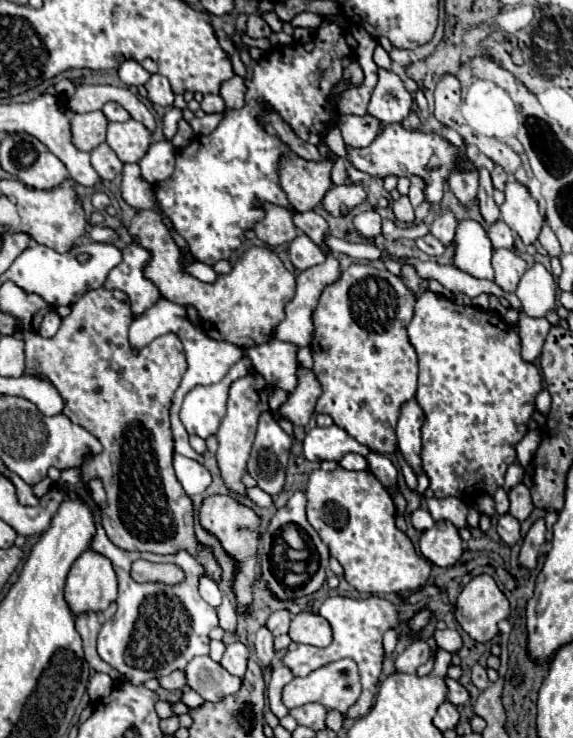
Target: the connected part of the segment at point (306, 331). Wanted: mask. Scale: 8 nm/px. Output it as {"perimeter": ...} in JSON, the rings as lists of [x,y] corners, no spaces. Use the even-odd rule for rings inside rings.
{"perimeter":[[[328,252],[328,258],[326,262],[318,264],[318,266],[312,266],[308,268],[306,272],[300,272],[298,274],[298,286],[296,286],[296,296],[286,304],[284,308],[284,320],[274,328],[274,338],[282,340],[282,342],[292,342],[292,344],[298,344],[298,346],[310,346],[310,340],[312,340],[312,334],[314,334],[314,324],[312,324],[312,312],[318,304],[318,298],[320,298],[320,292],[324,290],[324,286],[336,282],[340,278],[340,266],[336,262],[336,258]]]}

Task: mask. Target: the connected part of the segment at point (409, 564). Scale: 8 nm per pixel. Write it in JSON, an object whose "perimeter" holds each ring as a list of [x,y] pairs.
{"perimeter":[[[336,468],[332,472],[314,470],[306,486],[308,522],[320,534],[330,554],[344,568],[344,578],[362,594],[414,592],[430,576],[428,562],[416,554],[410,538],[396,528],[396,508],[380,480],[364,470],[352,472]]]}

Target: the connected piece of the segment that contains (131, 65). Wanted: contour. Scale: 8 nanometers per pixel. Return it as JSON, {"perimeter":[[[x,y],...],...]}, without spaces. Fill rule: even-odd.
{"perimeter":[[[124,60],[118,66],[118,76],[126,86],[142,86],[150,78],[150,74],[136,60]]]}

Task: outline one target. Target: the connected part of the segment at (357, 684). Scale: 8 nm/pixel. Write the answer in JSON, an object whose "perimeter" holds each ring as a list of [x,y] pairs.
{"perimeter":[[[344,658],[344,660],[330,662],[330,664],[314,670],[314,672],[310,672],[304,678],[294,678],[290,684],[284,686],[282,700],[284,700],[286,708],[296,708],[296,706],[304,706],[310,702],[318,702],[326,710],[338,710],[340,714],[346,714],[348,708],[358,700],[361,692],[362,686],[357,664],[348,658]]]}

